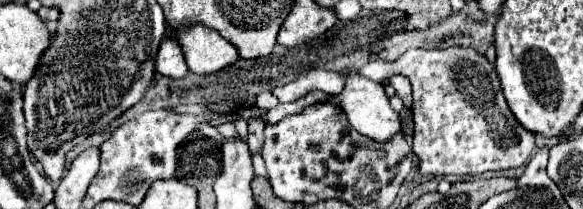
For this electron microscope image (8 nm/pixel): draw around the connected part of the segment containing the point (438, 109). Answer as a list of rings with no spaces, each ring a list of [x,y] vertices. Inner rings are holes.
[[[447,48],[447,50],[409,50],[397,62],[369,62],[361,70],[361,76],[369,76],[375,82],[381,82],[389,74],[403,74],[411,80],[413,86],[413,118],[415,118],[415,136],[413,150],[419,156],[419,170],[425,176],[473,176],[489,170],[509,170],[525,166],[535,150],[535,134],[527,132],[517,124],[505,96],[501,92],[499,78],[485,56],[477,54],[471,48]]]

